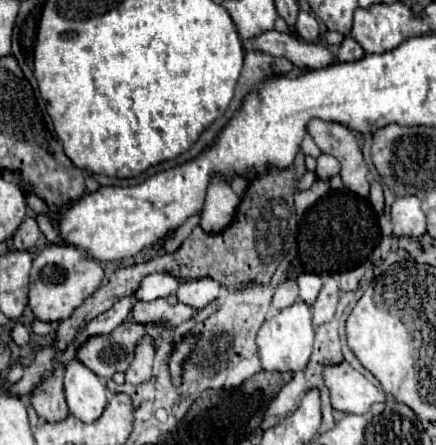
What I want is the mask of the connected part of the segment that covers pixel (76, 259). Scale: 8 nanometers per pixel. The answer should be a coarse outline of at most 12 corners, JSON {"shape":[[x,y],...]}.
{"shape":[[48,245],[34,257],[28,307],[64,321],[104,281],[98,261]]}

